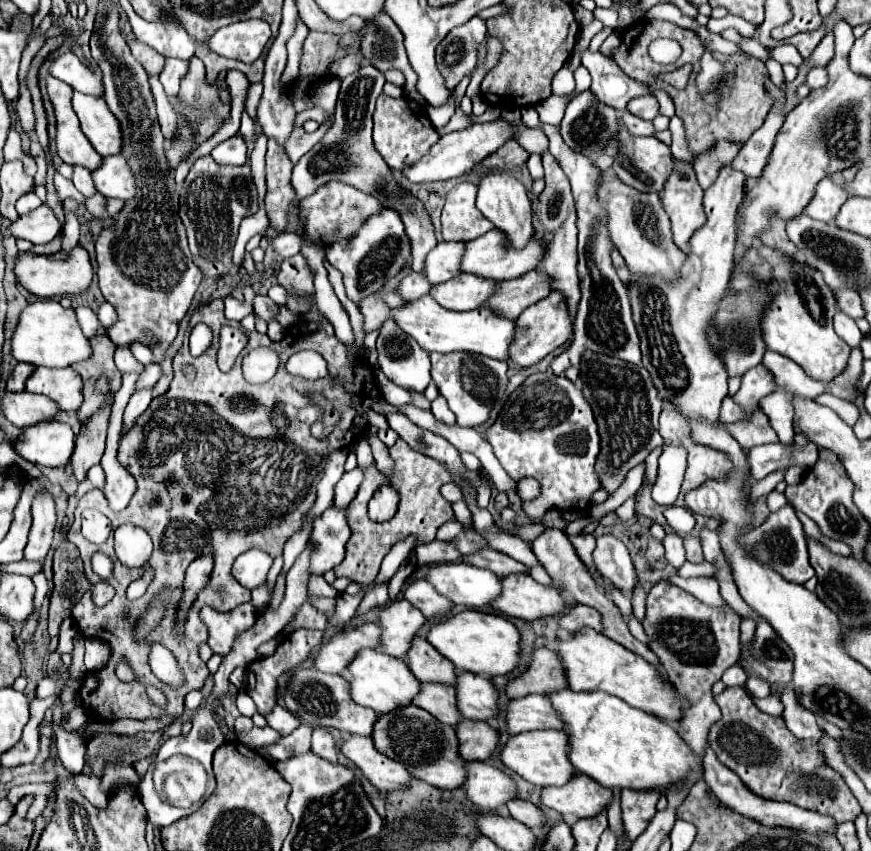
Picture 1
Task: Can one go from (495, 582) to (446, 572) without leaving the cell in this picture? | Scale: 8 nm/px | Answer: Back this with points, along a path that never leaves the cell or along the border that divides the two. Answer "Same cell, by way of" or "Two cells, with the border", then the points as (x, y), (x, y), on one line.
Same cell, by way of (474, 586)

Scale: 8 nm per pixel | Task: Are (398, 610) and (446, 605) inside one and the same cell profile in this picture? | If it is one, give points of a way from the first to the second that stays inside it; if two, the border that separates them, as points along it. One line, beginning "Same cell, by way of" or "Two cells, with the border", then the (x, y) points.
Two cells, with the border (405, 598), (409, 603), (412, 603), (415, 607), (417, 607), (417, 609), (421, 613), (423, 613), (423, 615), (425, 615), (426, 618), (428, 618)

